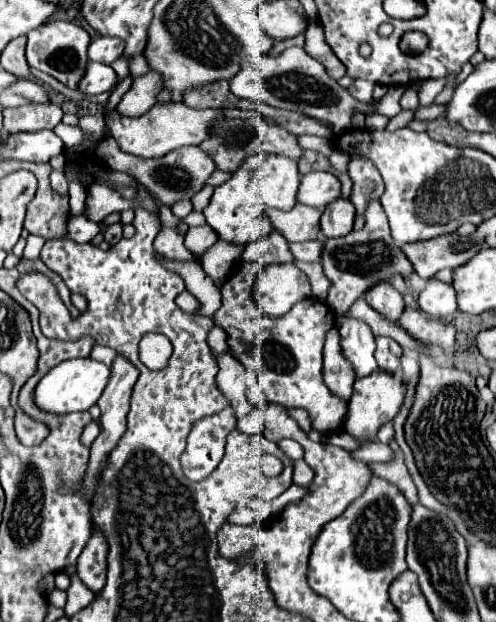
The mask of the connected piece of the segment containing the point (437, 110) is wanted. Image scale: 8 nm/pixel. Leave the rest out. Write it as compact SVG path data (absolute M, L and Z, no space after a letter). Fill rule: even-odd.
M428 105L428 107L418 107L414 119L424 119L424 121L432 121L436 117L444 115L444 107L442 105Z

